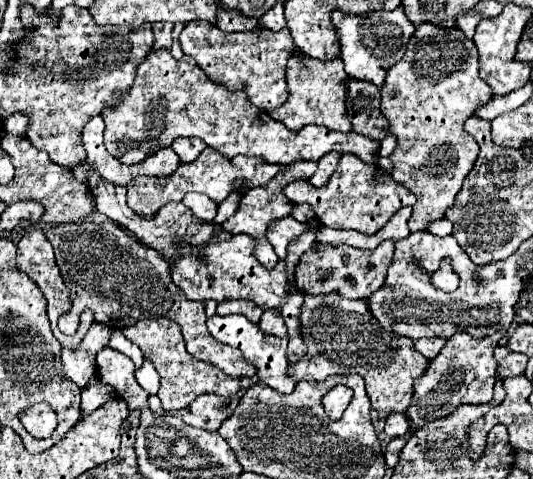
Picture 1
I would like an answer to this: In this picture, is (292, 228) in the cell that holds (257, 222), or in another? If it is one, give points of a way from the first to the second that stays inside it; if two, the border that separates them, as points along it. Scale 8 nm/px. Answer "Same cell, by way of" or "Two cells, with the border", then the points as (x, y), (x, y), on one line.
Two cells, with the border (278, 259), (273, 246), (267, 240), (266, 231), (268, 231), (268, 225), (272, 221), (284, 219), (285, 216), (292, 215)

